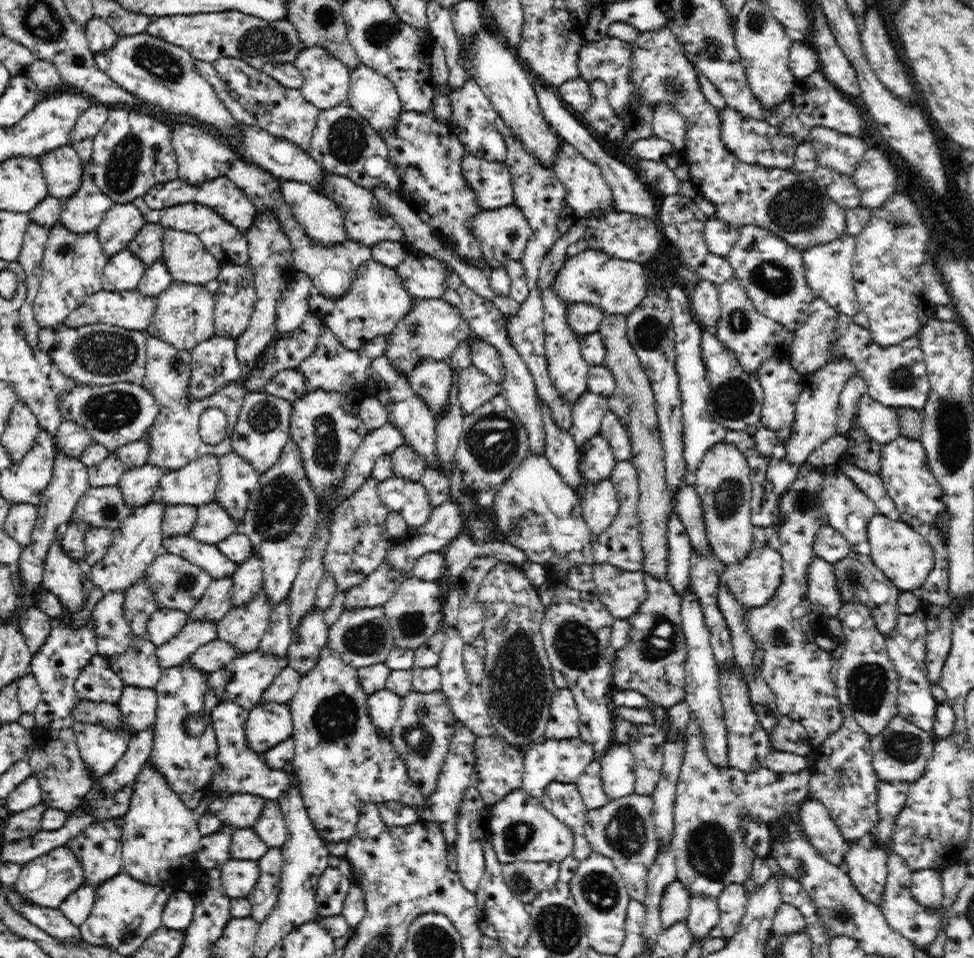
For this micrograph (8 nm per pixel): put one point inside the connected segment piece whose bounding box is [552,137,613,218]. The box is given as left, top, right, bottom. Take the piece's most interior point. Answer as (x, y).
(587, 192)

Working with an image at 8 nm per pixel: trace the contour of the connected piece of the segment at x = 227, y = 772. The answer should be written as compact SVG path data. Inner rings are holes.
M221 694L218 704L207 715L212 724L218 743L218 772L212 780L211 789L225 790L228 794L251 794L261 796L270 801L277 801L288 789L296 787L299 790L300 778L296 772L288 775L282 769L268 767L265 757L252 750L246 738L245 724L250 711L238 704L224 700Z

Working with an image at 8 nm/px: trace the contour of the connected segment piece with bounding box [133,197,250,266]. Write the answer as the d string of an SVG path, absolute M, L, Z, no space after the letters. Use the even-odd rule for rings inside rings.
M137 197L133 203L139 208L141 214L146 218L147 223L156 223L166 229L176 230L177 232L188 232L194 234L208 252L215 256L219 263L230 264L249 264L248 241L244 231L229 224L220 214L214 212L209 206L198 203L174 204L168 208L152 209L143 197Z

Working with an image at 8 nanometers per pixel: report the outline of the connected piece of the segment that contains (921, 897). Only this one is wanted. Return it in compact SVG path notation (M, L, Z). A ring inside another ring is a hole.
M932 869L913 871L910 893L920 904L928 908L938 908L943 904L941 873Z

